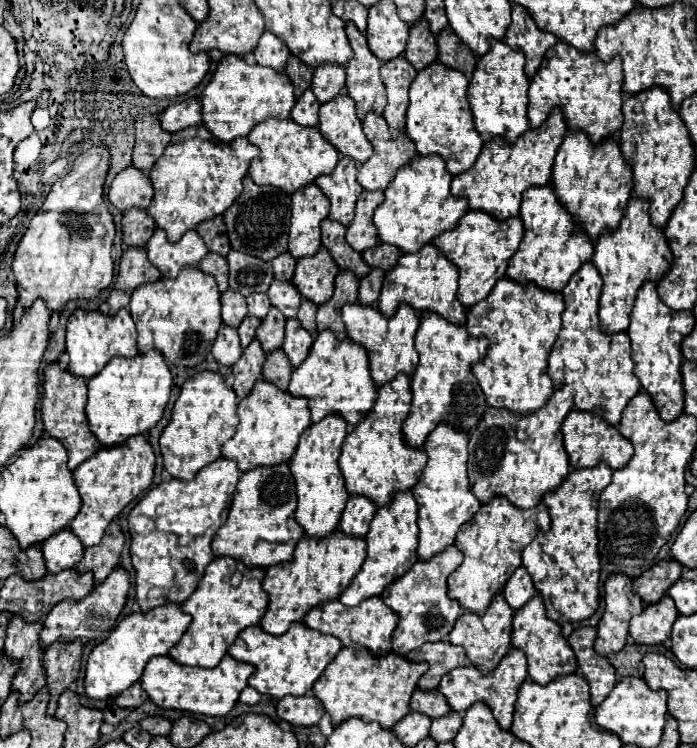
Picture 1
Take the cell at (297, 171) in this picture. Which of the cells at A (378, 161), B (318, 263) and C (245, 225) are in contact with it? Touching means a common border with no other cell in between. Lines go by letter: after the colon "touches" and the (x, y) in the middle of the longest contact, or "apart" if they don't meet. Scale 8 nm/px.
A: apart
B: apart
C: touches (267, 185)

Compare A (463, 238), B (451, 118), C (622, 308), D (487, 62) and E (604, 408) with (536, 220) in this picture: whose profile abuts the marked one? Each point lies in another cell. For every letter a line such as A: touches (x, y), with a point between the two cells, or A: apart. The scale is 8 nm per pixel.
A: touches (518, 245)
B: apart
C: touches (594, 250)
D: apart
E: touches (574, 272)

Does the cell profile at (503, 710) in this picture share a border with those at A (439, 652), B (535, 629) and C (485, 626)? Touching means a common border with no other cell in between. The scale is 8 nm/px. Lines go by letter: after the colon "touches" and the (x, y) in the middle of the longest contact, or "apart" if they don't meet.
A: touches (448, 671)
B: touches (526, 658)
C: touches (493, 668)

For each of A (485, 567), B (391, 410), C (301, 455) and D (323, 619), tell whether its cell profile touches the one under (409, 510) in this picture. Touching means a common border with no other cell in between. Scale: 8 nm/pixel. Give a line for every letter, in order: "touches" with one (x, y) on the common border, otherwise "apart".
A: apart
B: touches (392, 495)
C: apart
D: touches (358, 603)

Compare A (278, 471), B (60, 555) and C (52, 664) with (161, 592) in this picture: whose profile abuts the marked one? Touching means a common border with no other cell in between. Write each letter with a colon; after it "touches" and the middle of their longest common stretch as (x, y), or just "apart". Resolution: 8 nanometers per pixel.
A: touches (227, 516)
B: apart
C: apart

